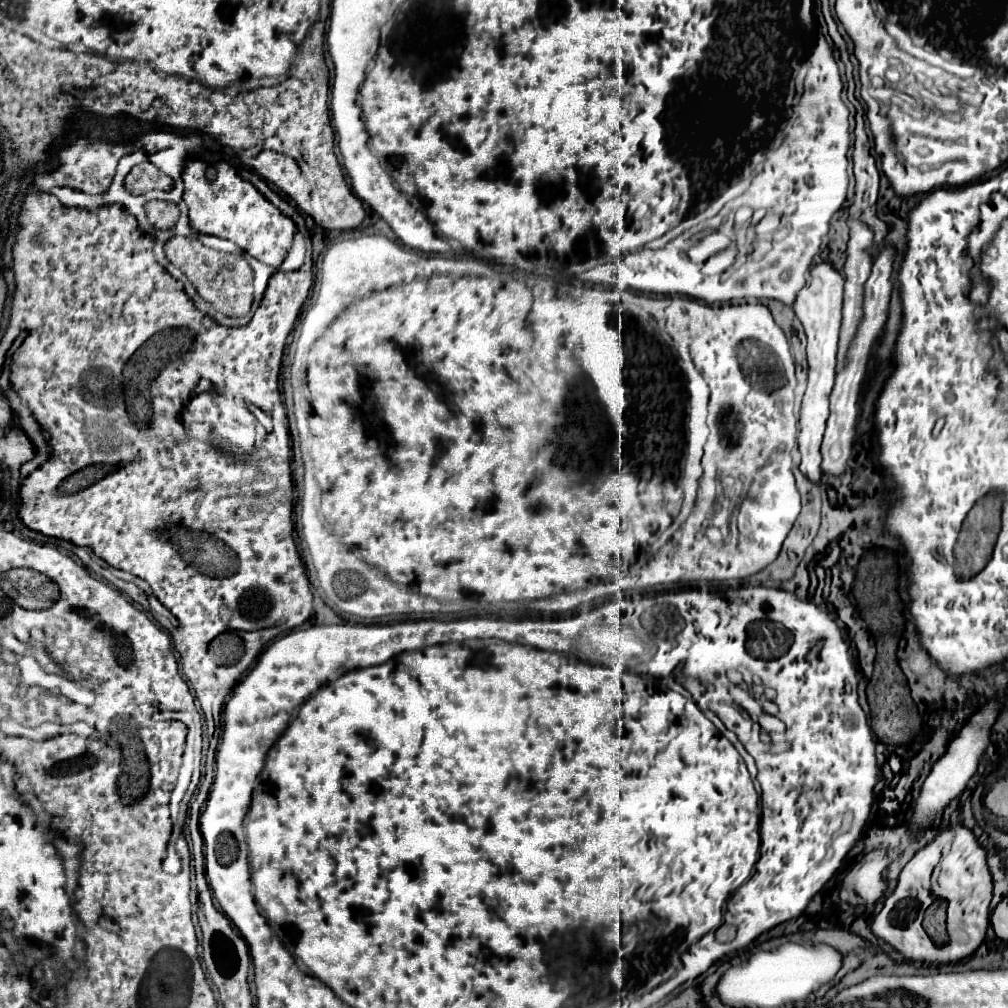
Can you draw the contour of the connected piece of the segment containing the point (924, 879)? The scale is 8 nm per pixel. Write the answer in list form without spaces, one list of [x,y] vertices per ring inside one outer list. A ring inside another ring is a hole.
[[[953,822],[941,828],[939,836],[921,848],[911,862],[901,870],[899,882],[893,894],[885,900],[883,910],[873,920],[873,934],[891,944],[905,960],[929,962],[929,964],[955,964],[969,958],[985,940],[989,928],[989,902],[991,872],[987,866],[987,854],[979,846],[975,834],[961,822]],[[939,898],[947,900],[947,930],[949,944],[939,948],[923,932],[923,910],[927,910]]]

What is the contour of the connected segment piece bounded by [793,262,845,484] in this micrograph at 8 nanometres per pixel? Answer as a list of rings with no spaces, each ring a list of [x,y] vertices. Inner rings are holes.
[[[821,262],[811,268],[807,284],[799,290],[793,310],[801,320],[805,334],[809,338],[807,358],[809,358],[809,382],[799,410],[799,450],[801,450],[801,472],[807,480],[821,482],[821,454],[819,446],[825,432],[825,420],[829,416],[829,394],[835,382],[835,364],[837,364],[837,340],[841,326],[841,302],[843,302],[843,274],[833,266],[833,262]]]

